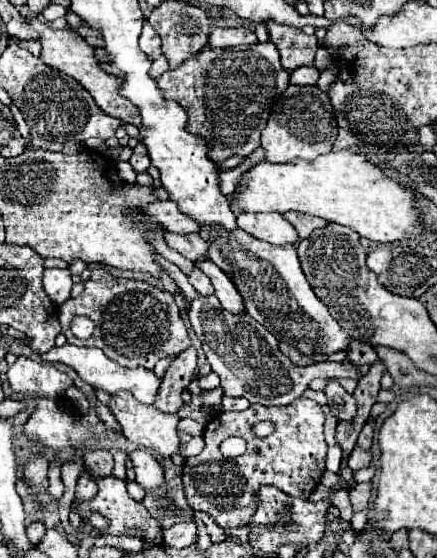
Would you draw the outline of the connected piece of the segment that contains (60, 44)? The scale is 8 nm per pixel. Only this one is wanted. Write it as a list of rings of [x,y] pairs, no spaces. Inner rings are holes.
[[[26,19],[26,23],[30,23],[36,31],[40,31],[40,45],[42,45],[42,61],[70,77],[74,77],[96,101],[98,107],[102,107],[102,111],[106,111],[112,117],[118,117],[122,123],[130,123],[140,127],[142,119],[138,113],[138,107],[134,107],[134,103],[130,103],[130,99],[118,95],[118,79],[114,79],[114,75],[108,75],[102,67],[100,61],[94,55],[94,47],[90,47],[78,33],[68,31],[68,29],[50,29],[44,23],[40,23],[38,19]]]

